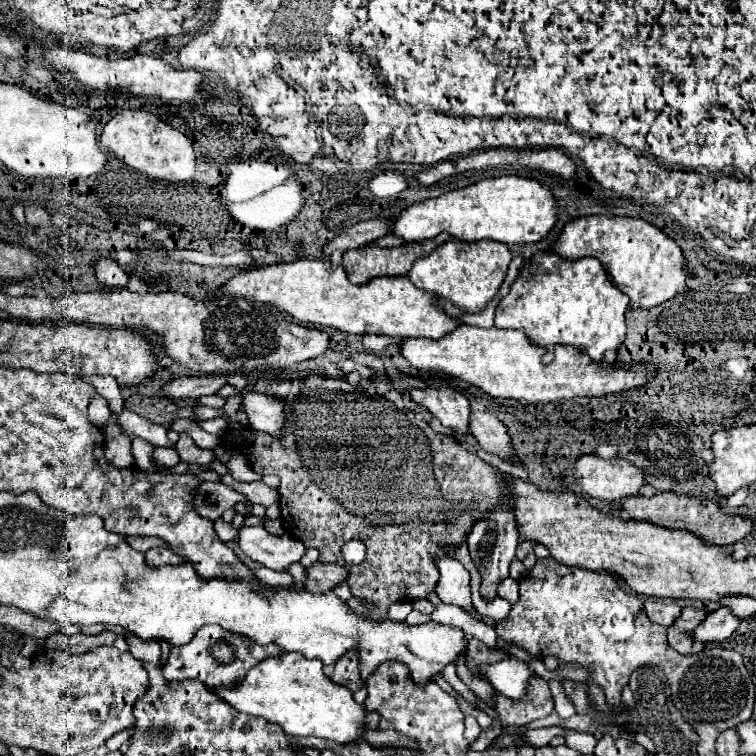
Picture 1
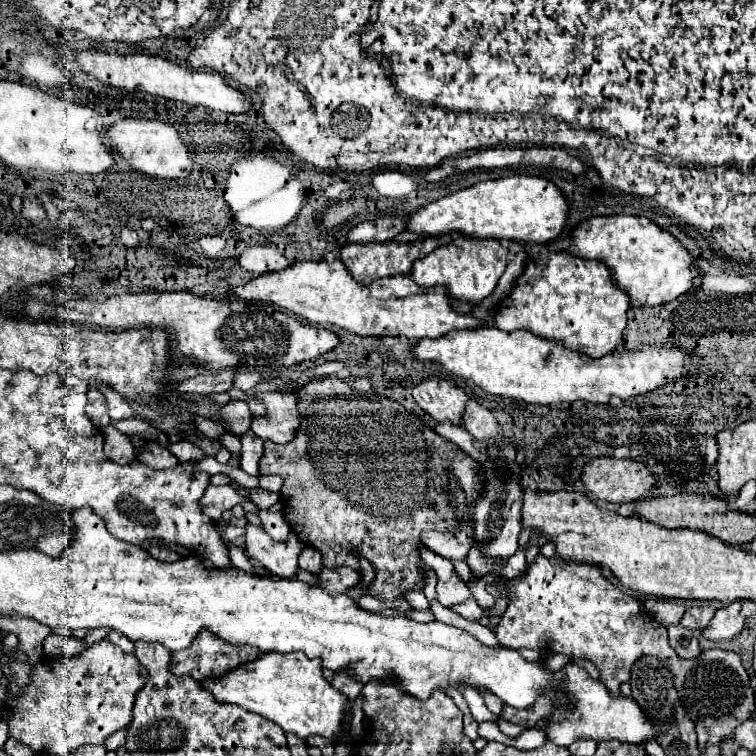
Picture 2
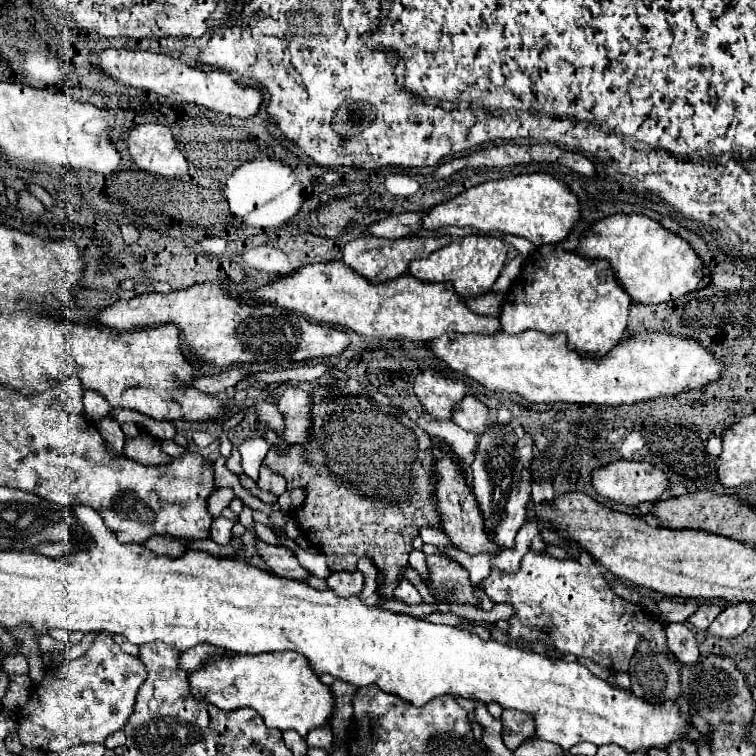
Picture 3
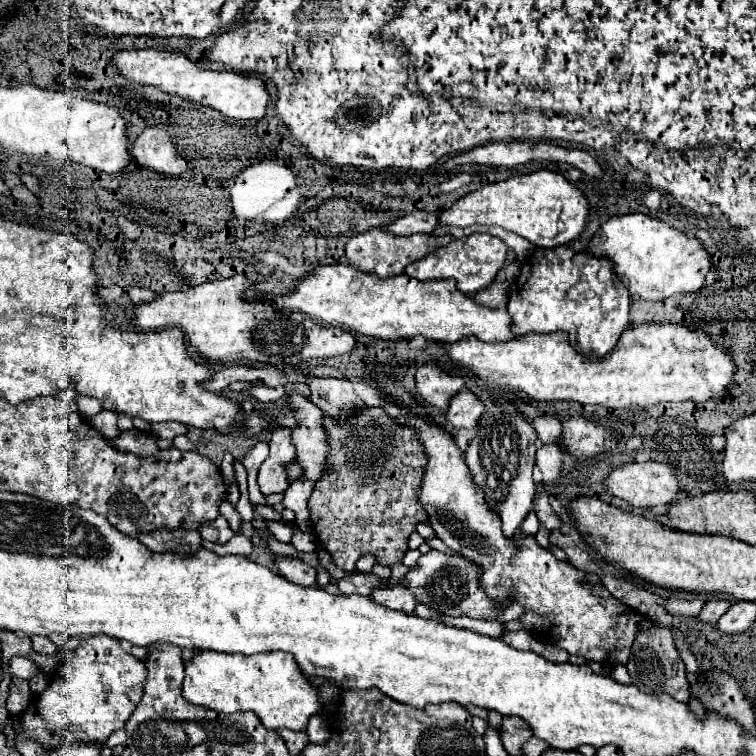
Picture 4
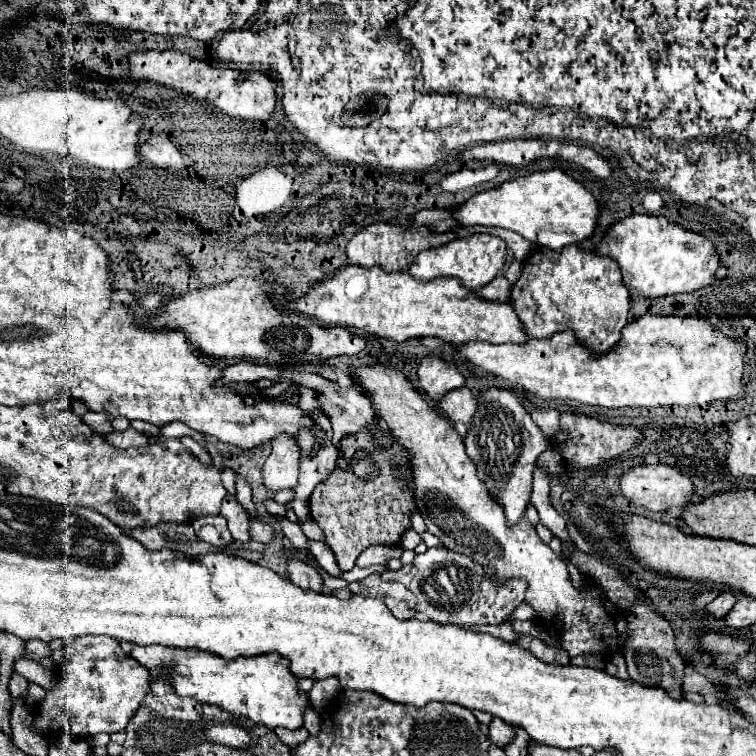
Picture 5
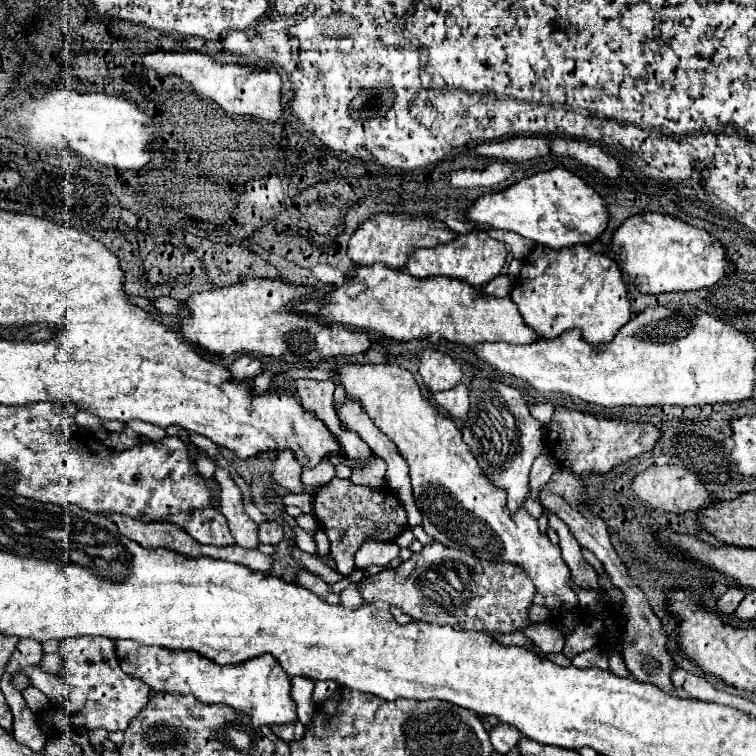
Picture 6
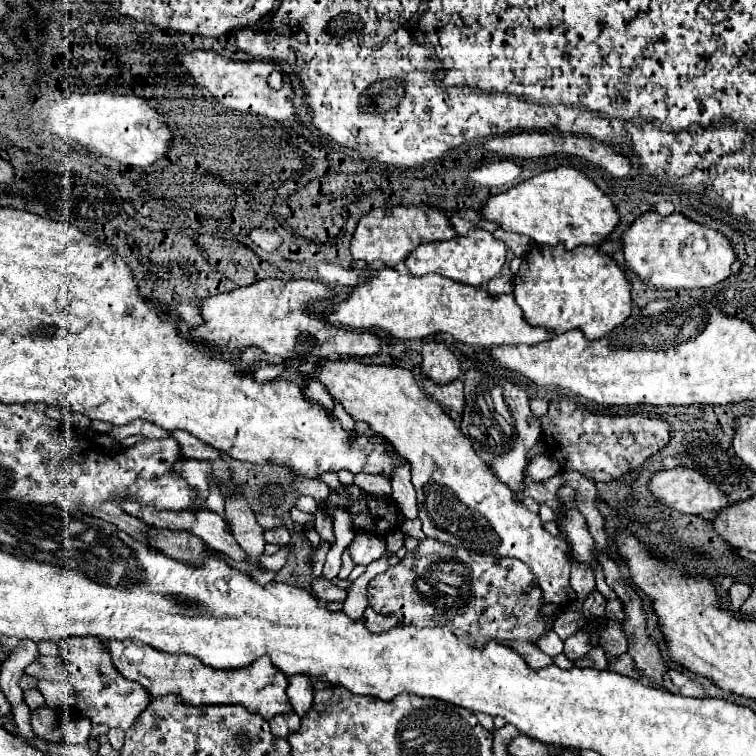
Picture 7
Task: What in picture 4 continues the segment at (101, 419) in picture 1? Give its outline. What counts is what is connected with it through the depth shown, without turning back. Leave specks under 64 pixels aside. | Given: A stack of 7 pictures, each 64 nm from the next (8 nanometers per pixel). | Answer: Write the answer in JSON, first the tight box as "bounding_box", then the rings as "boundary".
{"bounding_box":[78,394,104,420],"boundary":[[[82,394],[82,396],[78,396],[78,410],[80,410],[80,416],[84,420],[92,420],[104,408],[102,408],[102,404],[96,398]]]}

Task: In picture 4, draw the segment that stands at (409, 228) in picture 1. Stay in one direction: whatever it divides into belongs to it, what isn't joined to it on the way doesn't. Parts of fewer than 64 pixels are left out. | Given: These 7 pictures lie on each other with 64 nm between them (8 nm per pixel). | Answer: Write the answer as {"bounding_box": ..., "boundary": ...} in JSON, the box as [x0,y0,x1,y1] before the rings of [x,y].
{"bounding_box":[438,170,588,248],"boundary":[[[538,170],[532,174],[520,174],[508,180],[490,182],[482,188],[462,196],[452,204],[452,208],[444,208],[438,214],[440,226],[472,226],[472,224],[488,224],[510,230],[534,246],[540,248],[556,248],[560,244],[572,242],[586,226],[588,218],[588,202],[580,190],[576,190],[564,176]]]}

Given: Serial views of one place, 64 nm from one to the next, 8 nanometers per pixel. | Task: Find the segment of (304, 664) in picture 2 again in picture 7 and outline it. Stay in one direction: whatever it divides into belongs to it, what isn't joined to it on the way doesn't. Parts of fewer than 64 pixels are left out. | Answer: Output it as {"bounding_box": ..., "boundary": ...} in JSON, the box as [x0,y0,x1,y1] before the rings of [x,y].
{"bounding_box":[108,642,292,720],"boundary":[[[110,642],[108,650],[120,674],[142,684],[154,698],[164,694],[178,694],[182,702],[188,702],[192,706],[240,704],[248,712],[260,714],[264,720],[272,720],[276,716],[292,712],[292,704],[286,696],[286,676],[272,664],[268,656],[262,656],[244,668],[216,670],[200,662],[196,656],[168,654],[152,646],[144,646],[142,642]]]}

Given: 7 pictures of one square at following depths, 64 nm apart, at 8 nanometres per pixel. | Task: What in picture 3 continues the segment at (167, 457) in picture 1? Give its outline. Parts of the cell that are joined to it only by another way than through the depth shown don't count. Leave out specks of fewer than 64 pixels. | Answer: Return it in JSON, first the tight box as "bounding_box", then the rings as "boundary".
{"bounding_box":[126,434,172,464],"boundary":[[[138,434],[136,438],[126,440],[126,456],[130,456],[136,462],[142,462],[142,464],[172,462],[172,458],[162,452],[158,440],[150,434]]]}

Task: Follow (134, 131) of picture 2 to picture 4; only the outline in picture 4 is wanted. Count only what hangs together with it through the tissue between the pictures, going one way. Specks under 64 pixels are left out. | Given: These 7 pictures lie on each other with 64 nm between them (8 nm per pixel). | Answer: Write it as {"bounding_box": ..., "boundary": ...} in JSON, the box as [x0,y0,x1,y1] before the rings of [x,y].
{"bounding_box":[132,128,184,172],"boundary":[[[144,128],[142,134],[136,136],[132,144],[132,156],[140,166],[158,170],[158,172],[182,172],[184,170],[184,158],[176,152],[170,136],[162,128]]]}

